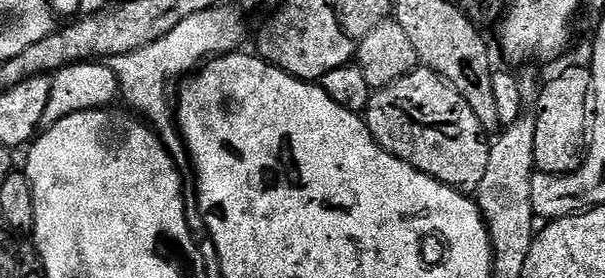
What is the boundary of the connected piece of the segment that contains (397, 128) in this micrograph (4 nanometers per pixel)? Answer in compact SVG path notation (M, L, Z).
M420 65L412 73L392 81L392 85L377 88L371 94L364 118L366 128L385 151L392 153L400 161L412 165L420 173L463 193L477 192L480 181L484 181L484 173L488 169L490 143L480 121L476 121L472 105L468 105L468 101L460 97L454 84L436 72L428 70L427 67Z

